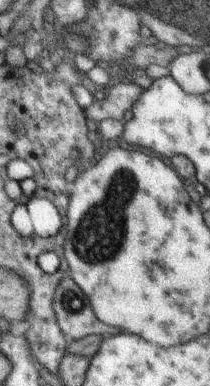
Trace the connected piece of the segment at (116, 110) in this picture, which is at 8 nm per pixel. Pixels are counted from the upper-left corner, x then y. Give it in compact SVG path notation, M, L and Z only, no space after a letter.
M136 83L116 84L107 90L102 101L94 100L83 108L85 118L90 118L96 124L104 119L119 121L126 110L131 110L134 101L143 91Z

